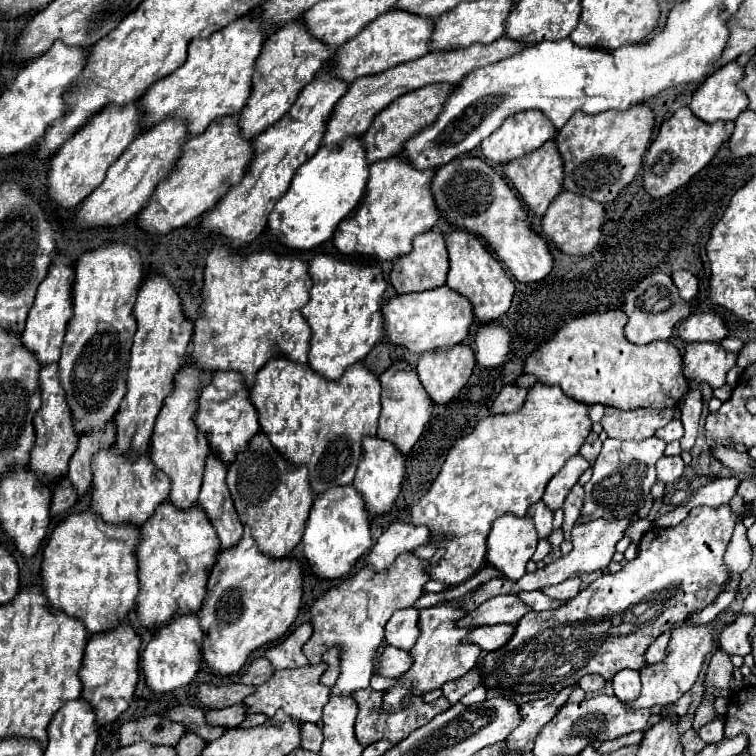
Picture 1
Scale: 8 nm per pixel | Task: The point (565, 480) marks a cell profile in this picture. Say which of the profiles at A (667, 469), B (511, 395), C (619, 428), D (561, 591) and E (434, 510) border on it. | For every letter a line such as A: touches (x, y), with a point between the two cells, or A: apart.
A: apart
B: apart
C: apart
D: apart
E: touches (557, 473)

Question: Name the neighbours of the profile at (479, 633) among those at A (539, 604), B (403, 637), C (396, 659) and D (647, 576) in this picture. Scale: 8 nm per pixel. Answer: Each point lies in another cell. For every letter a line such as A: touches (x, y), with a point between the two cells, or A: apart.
A: apart
B: apart
C: apart
D: touches (505, 643)

